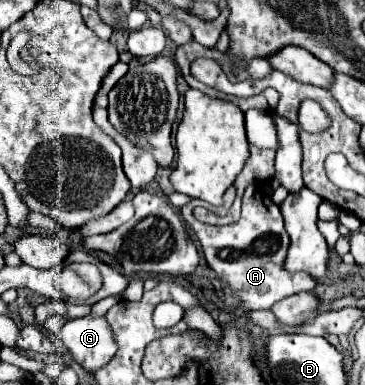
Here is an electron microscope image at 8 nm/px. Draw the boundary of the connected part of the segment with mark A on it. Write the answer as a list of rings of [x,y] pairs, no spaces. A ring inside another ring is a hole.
[[[257,186],[245,190],[245,202],[239,222],[227,226],[203,224],[193,216],[193,208],[199,200],[191,200],[181,208],[183,220],[193,228],[201,242],[201,250],[211,270],[241,298],[243,306],[249,310],[269,310],[275,302],[293,296],[303,290],[313,290],[313,278],[307,274],[287,274],[285,256],[289,248],[289,234],[283,226],[281,210],[271,202],[271,198]]]

